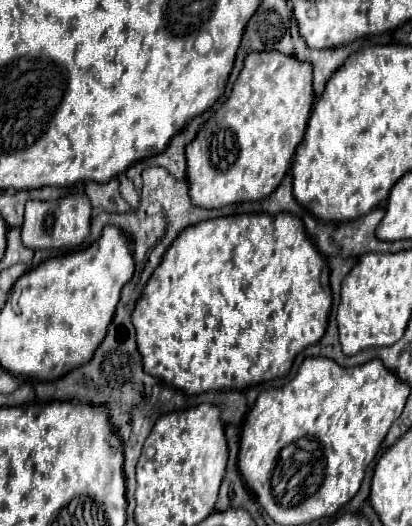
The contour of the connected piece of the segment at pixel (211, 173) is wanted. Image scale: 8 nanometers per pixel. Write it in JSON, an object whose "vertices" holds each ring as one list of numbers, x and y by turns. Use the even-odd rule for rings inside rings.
{"vertices":[[250,52,230,98,186,146,192,202,202,208,268,198,288,172,314,104,310,64,278,52]]}

